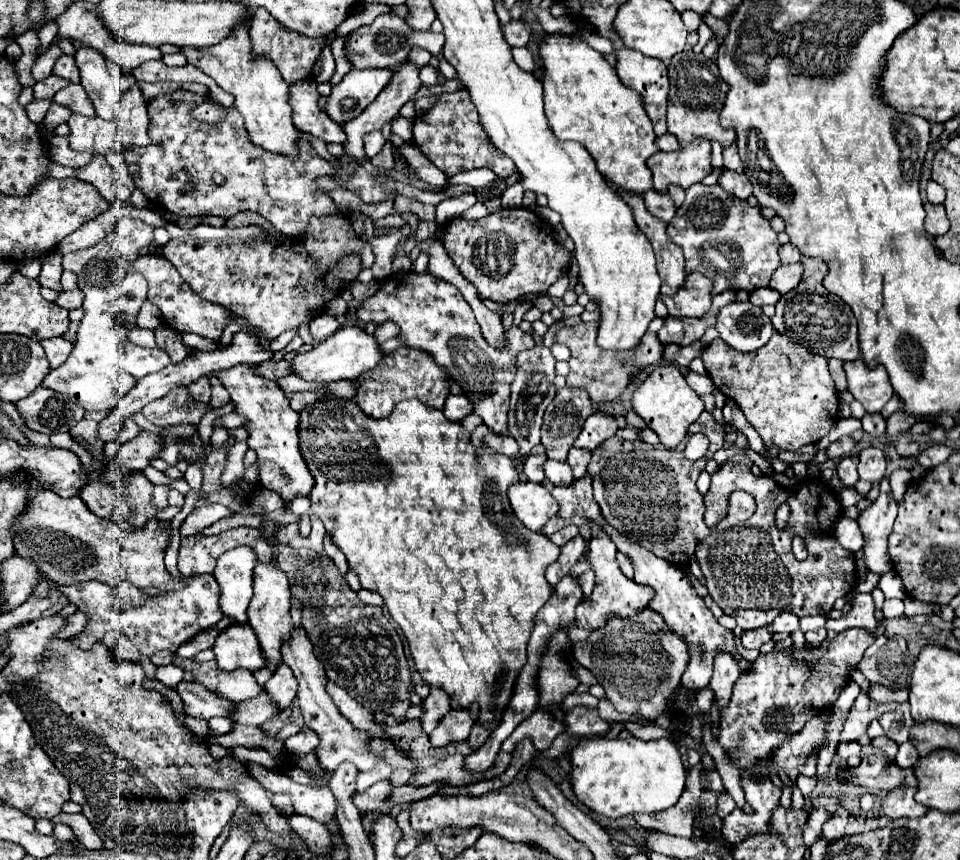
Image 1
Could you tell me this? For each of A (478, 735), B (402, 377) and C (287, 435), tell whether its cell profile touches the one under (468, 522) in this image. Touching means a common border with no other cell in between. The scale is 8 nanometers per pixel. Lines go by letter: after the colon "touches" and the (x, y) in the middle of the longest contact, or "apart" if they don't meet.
A: touches (484, 724)
B: touches (394, 407)
C: touches (302, 456)

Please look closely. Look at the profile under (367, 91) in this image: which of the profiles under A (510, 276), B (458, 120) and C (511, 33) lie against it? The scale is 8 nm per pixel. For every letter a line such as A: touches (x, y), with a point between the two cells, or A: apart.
A: apart
B: apart
C: apart

